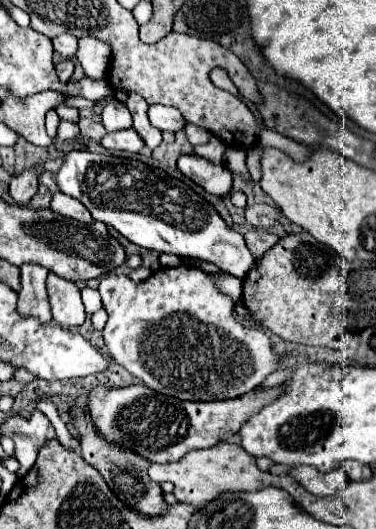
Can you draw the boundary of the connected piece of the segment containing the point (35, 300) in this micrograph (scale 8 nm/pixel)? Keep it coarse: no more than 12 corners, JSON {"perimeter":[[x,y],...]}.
{"perimeter":[[21,266],[19,316],[51,322],[43,266]]}

